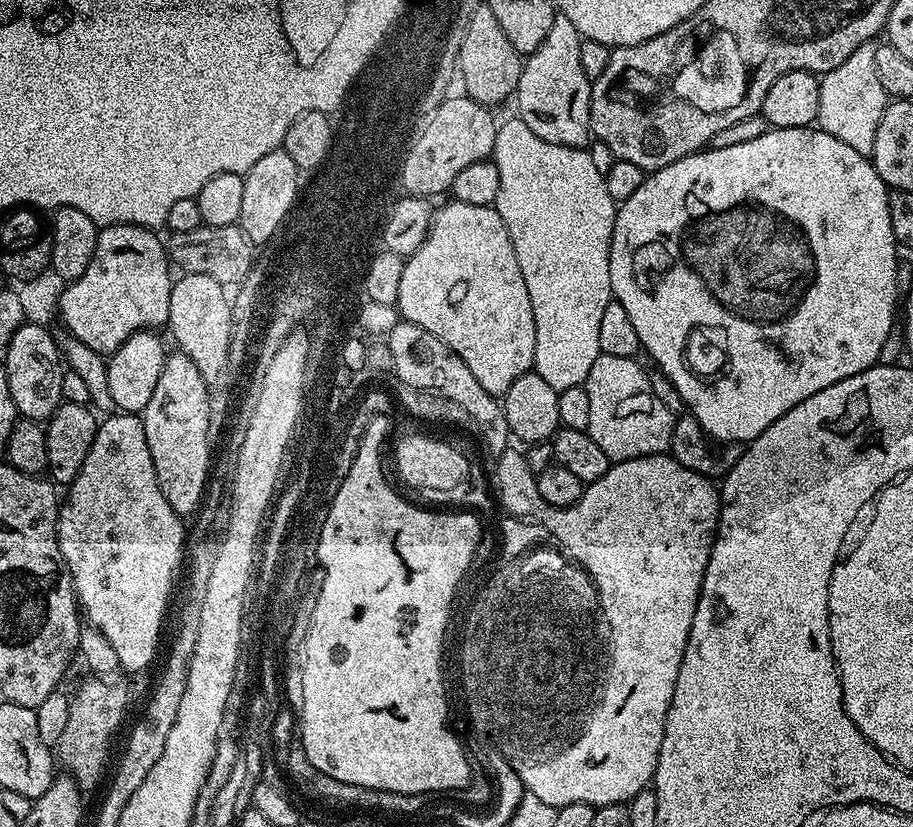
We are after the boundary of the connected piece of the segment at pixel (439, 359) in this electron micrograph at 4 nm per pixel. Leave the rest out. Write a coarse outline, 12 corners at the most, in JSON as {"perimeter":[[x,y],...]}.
{"perimeter":[[430,330],[386,333],[396,380],[458,402],[488,443],[509,451],[503,403]]}

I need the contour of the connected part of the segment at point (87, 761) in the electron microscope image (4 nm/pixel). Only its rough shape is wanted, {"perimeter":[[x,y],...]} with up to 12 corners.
{"perimeter":[[97,675],[70,696],[54,749],[65,773],[92,788],[126,720],[123,689]]}

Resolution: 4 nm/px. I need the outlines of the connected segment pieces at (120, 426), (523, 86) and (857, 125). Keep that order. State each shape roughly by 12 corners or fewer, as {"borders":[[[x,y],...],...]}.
{"borders":[[[105,415],[56,541],[79,611],[152,653],[185,521],[143,419]],[[557,14],[527,53],[518,119],[546,142],[589,143],[580,31]],[[858,46],[820,76],[819,131],[871,157],[890,102]]]}

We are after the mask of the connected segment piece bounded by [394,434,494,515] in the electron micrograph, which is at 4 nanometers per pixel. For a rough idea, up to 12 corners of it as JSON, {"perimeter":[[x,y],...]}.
{"perimeter":[[404,437],[396,474],[417,492],[446,493],[479,515],[494,508],[484,472],[436,444]]}

